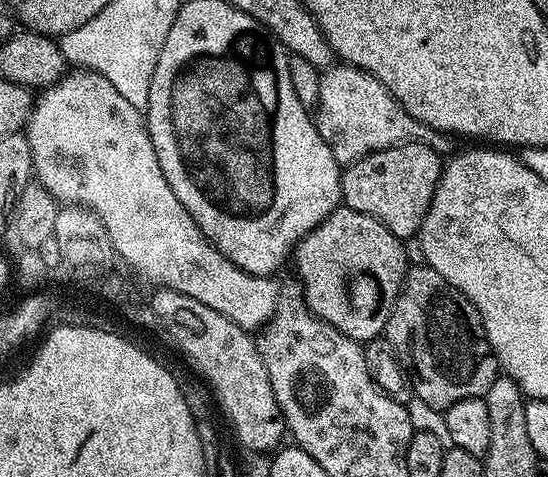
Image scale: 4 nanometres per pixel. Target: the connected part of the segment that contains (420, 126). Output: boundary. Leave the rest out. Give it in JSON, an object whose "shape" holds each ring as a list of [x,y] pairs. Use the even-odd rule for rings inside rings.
{"shape":[[[342,62],[325,69],[320,77],[316,123],[319,134],[324,142],[328,142],[339,166],[355,164],[381,148],[391,148],[397,144],[423,144],[439,154],[455,151],[455,137],[449,132],[437,132],[435,128],[412,118],[412,114],[400,106],[398,99],[363,68]]]}

